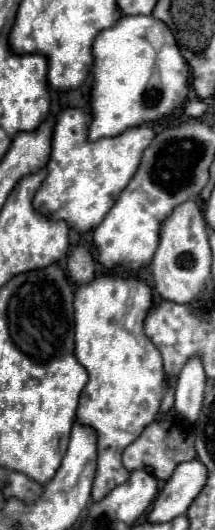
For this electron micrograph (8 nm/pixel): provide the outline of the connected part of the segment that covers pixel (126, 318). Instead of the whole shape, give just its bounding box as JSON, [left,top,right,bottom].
[75,274,165,500]

